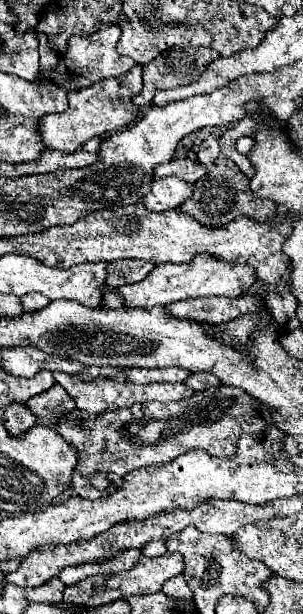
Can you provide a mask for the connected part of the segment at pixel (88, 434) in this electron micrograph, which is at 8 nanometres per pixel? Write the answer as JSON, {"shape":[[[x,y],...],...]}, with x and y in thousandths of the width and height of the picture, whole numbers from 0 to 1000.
{"shape":[[[723,629],[644,638],[617,651],[446,658],[432,664],[386,664],[327,678],[248,668],[201,678],[175,697],[261,736],[267,752],[241,772],[254,808],[320,814],[320,798],[287,782],[287,775],[320,765],[413,775],[432,765],[551,756],[644,730],[683,733],[716,746],[756,746],[776,739],[795,707],[848,707],[894,691],[901,674],[875,658],[855,658],[789,632]]]}

